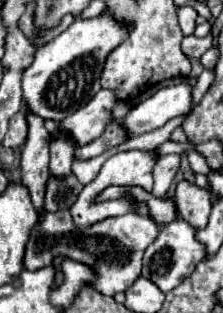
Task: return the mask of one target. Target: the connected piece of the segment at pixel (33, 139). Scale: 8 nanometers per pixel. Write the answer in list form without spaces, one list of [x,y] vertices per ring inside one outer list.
[[[27,112],[27,120],[29,120],[29,136],[27,142],[21,150],[21,184],[29,190],[33,206],[39,214],[39,220],[43,216],[43,198],[45,198],[45,184],[49,180],[49,132],[45,130],[45,120],[37,120],[37,116],[29,116]]]

